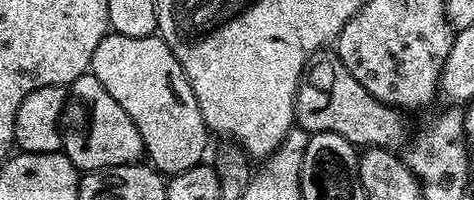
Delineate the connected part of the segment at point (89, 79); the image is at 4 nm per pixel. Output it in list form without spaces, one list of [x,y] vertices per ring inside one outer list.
[[[87,73],[79,77],[72,84],[69,84],[66,97],[66,107],[62,111],[62,151],[71,159],[79,172],[99,171],[105,167],[115,167],[125,163],[137,163],[143,158],[142,138],[128,113],[120,109],[116,97],[100,85],[100,81],[92,73]]]

